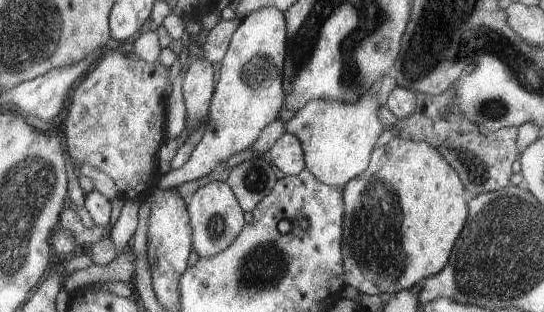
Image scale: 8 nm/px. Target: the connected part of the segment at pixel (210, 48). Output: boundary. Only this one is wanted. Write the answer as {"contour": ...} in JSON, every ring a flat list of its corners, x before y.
{"contour":[[234,17,231,20,221,19,203,37,203,58,210,62,222,62,227,50,230,48,230,37,238,26,239,20]]}

